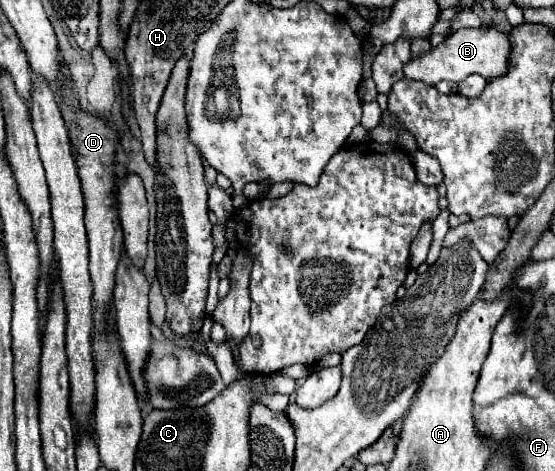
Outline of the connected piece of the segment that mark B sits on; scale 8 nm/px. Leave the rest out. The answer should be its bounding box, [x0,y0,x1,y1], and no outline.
[405,27,511,83]

